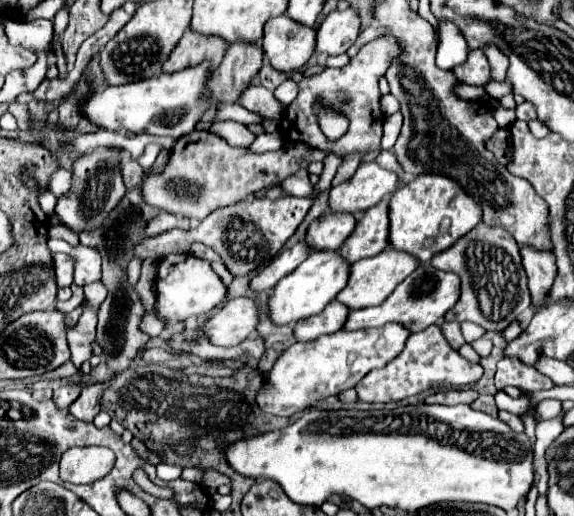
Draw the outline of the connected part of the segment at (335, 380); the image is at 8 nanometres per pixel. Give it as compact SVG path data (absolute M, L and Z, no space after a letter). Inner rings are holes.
M385 324L383 328L365 328L355 332L335 332L331 336L319 336L319 340L315 342L295 342L277 358L275 366L263 380L261 390L255 396L255 402L259 410L275 416L293 416L297 412L303 412L319 400L325 400L329 396L341 394L343 390L355 388L355 384L373 368L383 368L389 360L393 360L403 350L403 344L409 334L411 332L407 332L399 324Z

